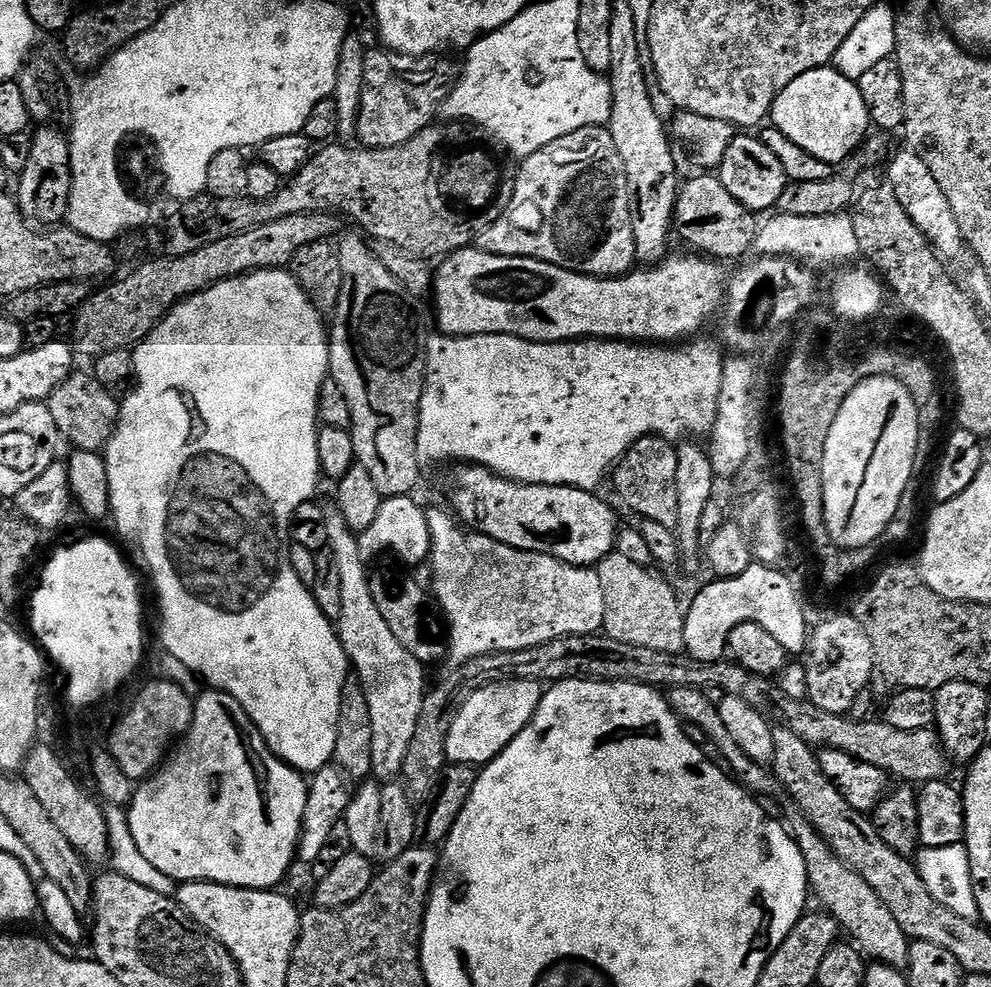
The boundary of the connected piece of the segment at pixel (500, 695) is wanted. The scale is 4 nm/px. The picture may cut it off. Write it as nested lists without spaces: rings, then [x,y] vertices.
[[[503,680],[501,684],[487,684],[479,688],[468,701],[463,704],[460,711],[451,717],[450,734],[446,738],[446,754],[449,761],[454,764],[470,764],[483,766],[499,756],[503,748],[508,748],[510,742],[515,740],[519,732],[530,724],[540,711],[540,699],[544,697],[545,685],[536,680]]]

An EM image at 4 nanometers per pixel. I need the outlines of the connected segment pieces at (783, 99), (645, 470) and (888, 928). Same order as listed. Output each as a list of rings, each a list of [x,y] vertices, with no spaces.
[[[832,66],[815,68],[794,78],[794,82],[778,94],[770,124],[782,130],[790,142],[802,146],[806,154],[814,154],[814,158],[822,158],[822,162],[833,166],[839,166],[852,151],[853,155],[870,132],[866,102],[862,102],[859,83],[846,78]]]
[[[655,434],[644,436],[638,442],[628,447],[628,452],[622,459],[617,460],[610,472],[610,484],[616,487],[620,500],[632,512],[637,512],[637,517],[653,520],[661,526],[675,529],[678,522],[678,454],[677,445],[671,440],[665,440]]]
[[[789,807],[788,816],[792,819],[790,831],[796,839],[798,850],[802,850],[802,858],[806,862],[808,887],[819,907],[839,922],[845,933],[849,932],[851,943],[860,949],[865,957],[901,970],[907,969],[910,958],[910,941],[908,935],[898,926],[894,914],[886,908],[886,902],[878,898],[874,886],[862,878],[842,858],[832,852],[832,847],[824,841],[822,834],[812,825],[799,808]]]

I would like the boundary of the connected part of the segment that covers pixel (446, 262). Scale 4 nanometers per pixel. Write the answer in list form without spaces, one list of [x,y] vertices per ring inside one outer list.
[[[469,246],[463,248],[462,250],[458,250],[457,252],[453,252],[451,256],[445,256],[443,259],[439,261],[438,267],[440,269],[435,269],[434,279],[430,284],[430,296],[431,299],[436,299],[436,324],[441,333],[445,336],[517,336],[518,338],[522,338],[523,340],[533,340],[536,344],[563,344],[565,340],[623,340],[625,342],[684,342],[689,338],[695,337],[697,335],[696,332],[700,327],[703,326],[704,323],[707,322],[708,319],[711,318],[716,307],[719,306],[722,300],[722,288],[724,286],[724,272],[719,263],[713,262],[711,259],[705,258],[700,254],[688,254],[692,256],[675,256],[675,254],[669,255],[667,258],[660,261],[659,264],[655,266],[644,266],[639,270],[633,270],[628,273],[626,276],[587,276],[586,274],[578,274],[577,272],[571,272],[570,270],[566,270],[565,268],[559,268],[558,266],[554,266],[550,262],[542,262],[541,260],[535,260],[534,258],[526,258],[525,256],[495,256],[494,254],[490,254],[489,252],[483,252],[480,248],[475,246]]]

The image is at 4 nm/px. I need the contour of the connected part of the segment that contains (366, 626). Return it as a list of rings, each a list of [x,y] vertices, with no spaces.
[[[335,506],[326,511],[326,530],[330,533],[328,548],[334,554],[342,581],[342,614],[338,621],[340,645],[370,702],[370,722],[374,726],[374,746],[370,746],[372,776],[380,782],[392,782],[403,773],[406,750],[410,750],[410,741],[418,727],[418,714],[422,714],[426,668],[402,646],[402,642],[398,642],[398,638],[394,638],[390,626],[382,619],[370,594],[369,565],[362,558],[357,533],[346,526],[346,518]]]

